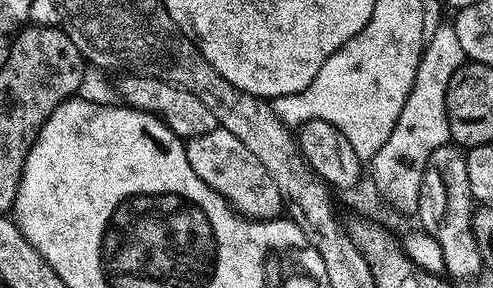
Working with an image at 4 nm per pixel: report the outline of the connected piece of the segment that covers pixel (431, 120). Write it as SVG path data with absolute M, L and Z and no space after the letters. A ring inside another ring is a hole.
M443 24L426 41L415 83L408 94L407 103L403 106L403 112L396 121L395 130L370 161L372 170L369 172L378 188L380 199L399 212L411 214L417 210L427 160L436 148L446 146L450 141L450 125L447 123L446 112L447 87L455 72L465 65L466 61L459 36L453 26Z

